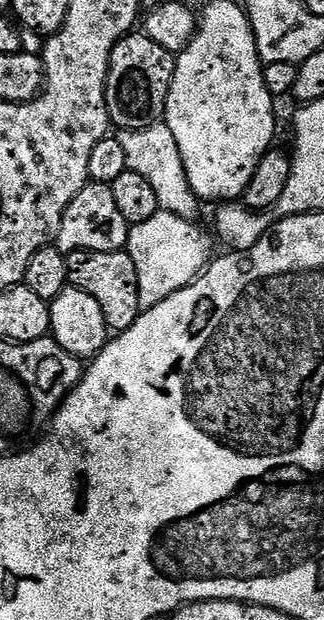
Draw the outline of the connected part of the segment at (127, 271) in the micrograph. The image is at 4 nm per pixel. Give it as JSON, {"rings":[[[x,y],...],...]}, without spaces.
{"rings":[[[125,250],[117,252],[69,252],[67,257],[67,283],[77,290],[85,290],[89,298],[101,306],[105,322],[112,333],[118,334],[129,330],[137,322],[141,311],[141,294],[137,286],[137,266]]]}

